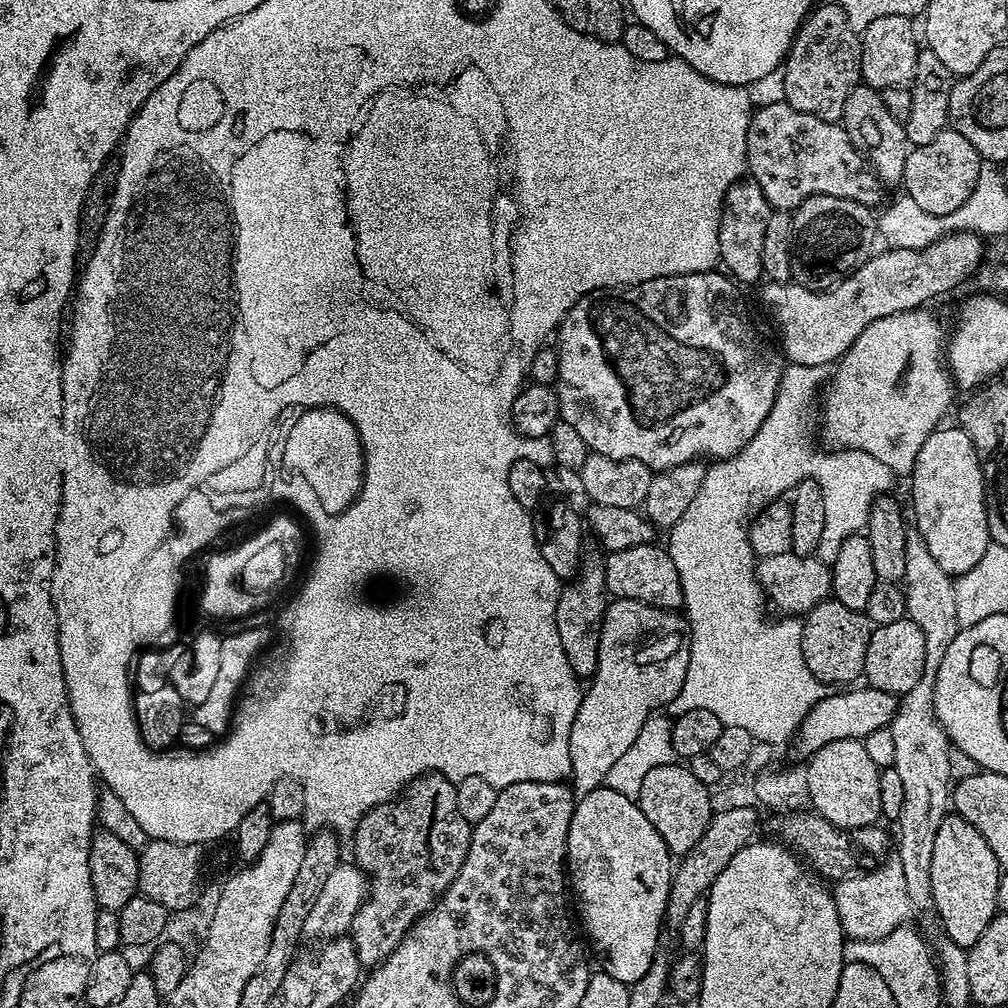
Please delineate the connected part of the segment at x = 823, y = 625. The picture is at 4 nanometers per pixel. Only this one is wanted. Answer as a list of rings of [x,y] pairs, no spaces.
[[[829,598],[811,608],[802,623],[802,658],[806,658],[806,666],[816,680],[825,686],[848,686],[863,677],[866,646],[874,627],[863,612],[850,610],[842,602]]]

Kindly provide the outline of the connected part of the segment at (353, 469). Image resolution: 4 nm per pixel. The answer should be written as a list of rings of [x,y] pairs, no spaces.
[[[318,407],[305,409],[291,426],[284,446],[282,460],[285,466],[300,474],[310,488],[311,497],[324,504],[328,510],[340,510],[344,504],[357,499],[364,482],[364,448],[357,428],[347,415],[335,408]]]

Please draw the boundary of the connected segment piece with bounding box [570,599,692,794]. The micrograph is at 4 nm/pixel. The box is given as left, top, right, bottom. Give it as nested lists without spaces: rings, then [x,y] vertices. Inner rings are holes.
[[[613,599],[609,603],[604,611],[598,642],[598,666],[583,689],[574,726],[570,726],[570,784],[577,793],[605,787],[604,779],[610,774],[610,766],[614,766],[618,758],[628,755],[642,726],[657,715],[659,708],[660,711],[667,709],[678,690],[682,690],[682,682],[686,682],[686,666],[690,662],[691,641],[687,619],[679,611],[655,608],[637,600]]]

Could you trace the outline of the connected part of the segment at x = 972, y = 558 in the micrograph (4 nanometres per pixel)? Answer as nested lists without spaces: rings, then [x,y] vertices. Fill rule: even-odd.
[[[941,426],[932,432],[930,438],[926,438],[922,450],[918,450],[918,458],[912,467],[910,479],[912,479],[912,512],[916,515],[914,528],[919,532],[922,542],[926,542],[926,550],[930,550],[934,562],[938,562],[938,566],[942,566],[942,570],[946,570],[946,574],[953,578],[966,574],[966,570],[974,570],[974,566],[978,566],[978,562],[982,562],[982,554],[986,554],[990,537],[988,534],[988,511],[984,505],[984,466],[982,457],[974,450],[974,442],[968,436],[967,431],[963,427],[947,428],[947,426]]]

